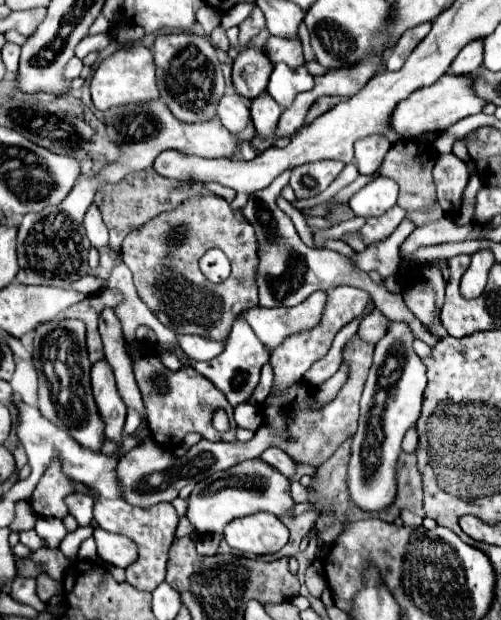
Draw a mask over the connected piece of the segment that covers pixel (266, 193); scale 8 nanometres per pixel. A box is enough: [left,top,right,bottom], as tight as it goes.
[241,178,437,346]

